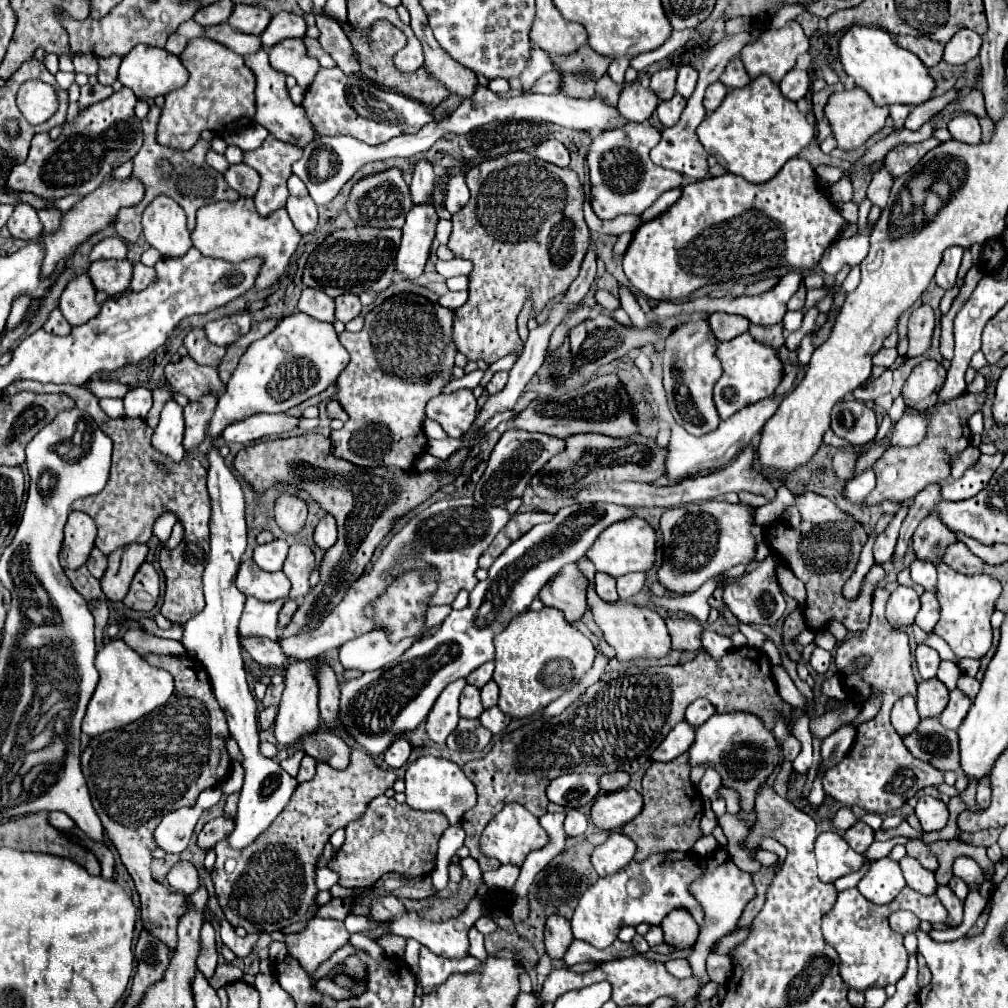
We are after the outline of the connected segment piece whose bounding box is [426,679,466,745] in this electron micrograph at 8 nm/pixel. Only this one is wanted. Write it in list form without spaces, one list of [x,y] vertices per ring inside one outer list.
[[[460,679],[448,685],[448,689],[444,689],[440,699],[432,707],[432,713],[428,713],[426,733],[434,743],[444,745],[446,737],[456,729],[458,719],[460,719],[458,717],[458,697],[464,685],[466,685],[466,679]]]

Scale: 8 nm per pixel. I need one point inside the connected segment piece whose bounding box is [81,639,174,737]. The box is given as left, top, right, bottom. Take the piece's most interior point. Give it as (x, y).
(128, 688)

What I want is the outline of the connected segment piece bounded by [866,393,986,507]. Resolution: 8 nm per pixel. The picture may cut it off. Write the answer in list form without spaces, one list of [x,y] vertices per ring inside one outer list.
[[[964,393],[944,405],[927,409],[930,415],[930,427],[928,427],[928,437],[918,443],[916,447],[894,447],[887,449],[883,455],[874,463],[872,469],[878,479],[876,489],[868,495],[866,505],[880,505],[880,501],[908,501],[914,499],[914,495],[924,489],[928,483],[944,481],[950,477],[950,463],[956,453],[964,451],[970,443],[970,429],[968,429],[968,419],[974,411],[978,411],[984,403],[984,395],[972,395]]]

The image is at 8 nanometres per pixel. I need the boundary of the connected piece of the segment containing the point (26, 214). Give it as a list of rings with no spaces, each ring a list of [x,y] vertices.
[[[18,203],[14,213],[8,219],[8,231],[14,239],[30,241],[42,233],[42,223],[28,203]]]

